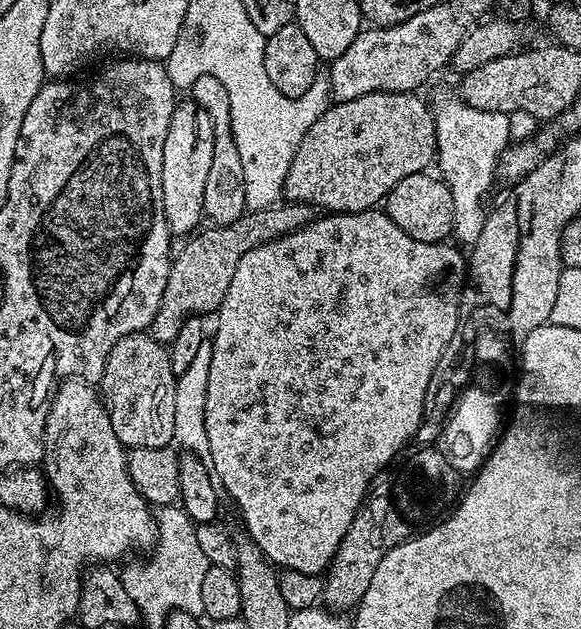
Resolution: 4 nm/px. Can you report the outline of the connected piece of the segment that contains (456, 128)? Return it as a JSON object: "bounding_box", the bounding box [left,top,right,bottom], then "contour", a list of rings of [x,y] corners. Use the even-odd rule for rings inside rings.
{"bounding_box":[431,91,511,245],"contour":[[[437,91],[433,99],[431,98],[437,138],[435,167],[438,167],[436,170],[451,189],[453,235],[458,239],[456,242],[472,245],[479,241],[479,233],[483,233],[487,211],[487,207],[484,207],[485,198],[488,197],[493,182],[498,182],[501,155],[511,143],[511,138],[509,139],[511,119],[510,116],[498,111],[475,109],[475,105],[454,95],[449,91]]]}

